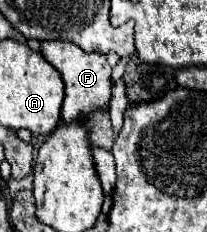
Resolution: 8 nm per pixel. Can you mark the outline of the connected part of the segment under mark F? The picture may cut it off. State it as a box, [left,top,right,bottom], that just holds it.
[41,40,111,122]

